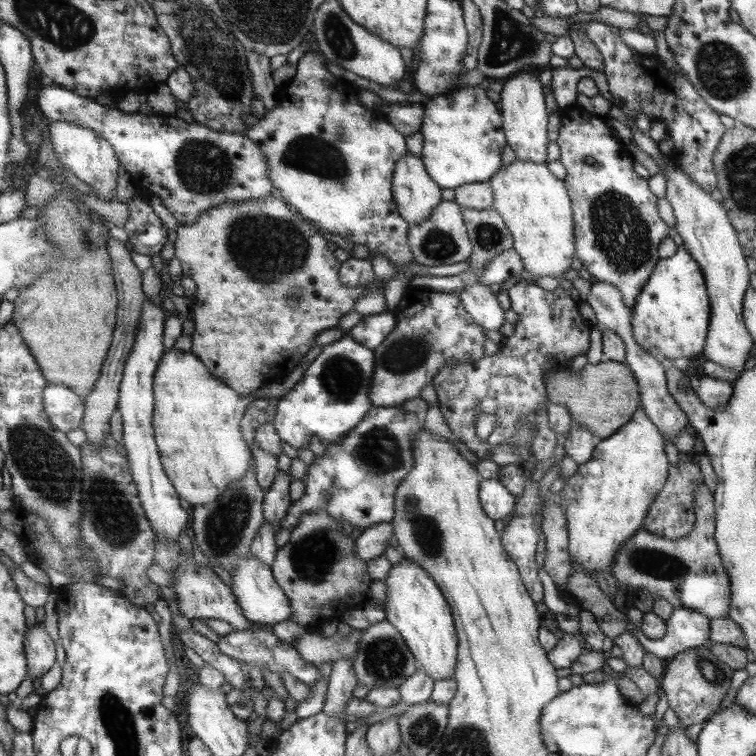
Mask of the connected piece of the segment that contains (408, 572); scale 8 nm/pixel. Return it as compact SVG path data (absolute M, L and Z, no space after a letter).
M405 556L400 562L392 565L383 582L387 586L387 597L382 606L384 618L397 629L416 664L433 679L433 682L453 678L458 662L459 641L451 606L440 587L420 565Z

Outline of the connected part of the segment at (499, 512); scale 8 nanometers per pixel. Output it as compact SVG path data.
M495 478L480 479L479 497L481 508L493 520L507 517L517 507L517 499Z

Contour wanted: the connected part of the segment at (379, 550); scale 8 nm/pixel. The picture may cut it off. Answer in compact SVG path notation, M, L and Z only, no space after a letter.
M391 522L375 523L355 535L356 556L365 563L373 558L381 557L393 537Z

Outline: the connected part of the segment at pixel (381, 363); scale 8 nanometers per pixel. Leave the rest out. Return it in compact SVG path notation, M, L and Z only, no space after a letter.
M407 288L393 311L395 327L383 343L372 349L375 369L370 398L374 406L397 407L419 396L421 388L433 382L440 368L474 362L484 355L483 340L487 338L461 307L456 293Z

